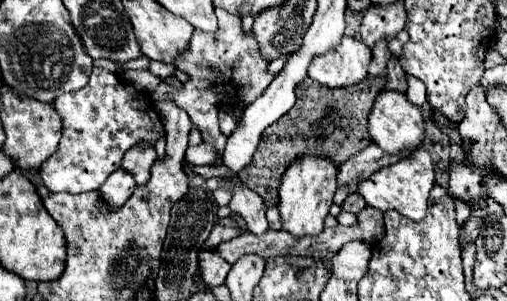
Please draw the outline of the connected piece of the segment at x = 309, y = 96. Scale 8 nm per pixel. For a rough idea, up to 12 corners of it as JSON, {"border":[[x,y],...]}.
{"border":[[310,77],[264,129],[240,181],[266,205],[290,161],[340,165],[370,145],[386,77],[328,89]]}

